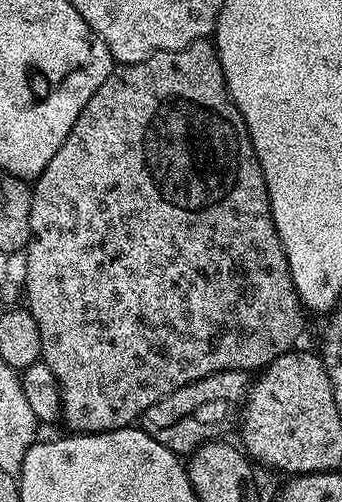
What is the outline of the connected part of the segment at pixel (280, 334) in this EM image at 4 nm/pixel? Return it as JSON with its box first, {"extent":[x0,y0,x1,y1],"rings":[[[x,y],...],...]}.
{"extent":[23,42,306,433],"rings":[[[211,42],[191,43],[190,46],[183,47],[180,51],[159,51],[137,63],[121,63],[113,66],[112,71],[106,77],[106,81],[102,81],[102,85],[98,85],[94,97],[90,97],[90,101],[86,101],[82,113],[78,117],[78,121],[74,121],[74,129],[70,129],[70,137],[66,137],[62,149],[58,149],[58,153],[54,153],[50,165],[46,165],[44,172],[37,175],[34,180],[32,204],[30,205],[30,233],[32,236],[28,239],[26,254],[23,256],[23,258],[25,257],[24,291],[28,294],[26,306],[32,312],[34,321],[38,321],[42,361],[52,370],[60,386],[62,423],[68,426],[67,430],[69,432],[95,433],[98,431],[117,431],[119,427],[131,427],[139,420],[146,409],[150,409],[150,405],[162,401],[162,397],[174,393],[174,389],[184,387],[188,383],[193,383],[202,377],[213,375],[219,371],[259,372],[267,367],[269,363],[273,363],[279,355],[284,355],[299,344],[296,342],[299,341],[300,334],[304,331],[304,315],[306,316],[306,311],[298,297],[294,281],[290,277],[288,258],[282,249],[278,233],[274,229],[272,206],[268,200],[268,190],[262,173],[262,165],[254,153],[254,145],[250,141],[250,133],[246,129],[246,121],[242,117],[240,110],[234,105],[232,98],[228,95],[228,87],[224,84],[222,65],[218,61],[215,46]]]}

